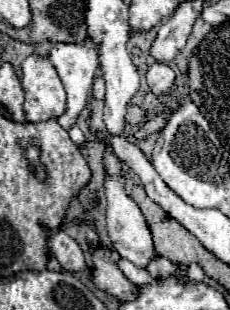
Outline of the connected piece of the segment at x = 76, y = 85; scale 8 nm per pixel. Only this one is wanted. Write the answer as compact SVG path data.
M86 39L84 43L56 43L50 51L50 61L66 89L66 113L62 113L62 117L58 117L58 123L70 131L76 121L78 121L78 115L82 113L82 109L86 107L86 101L88 101L88 95L90 95L90 89L92 89L92 83L94 83L94 73L96 69L100 67L98 65L98 53L96 53L96 47L90 39Z

